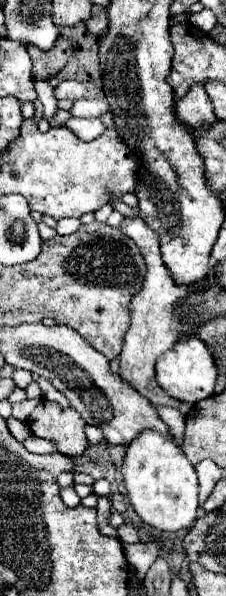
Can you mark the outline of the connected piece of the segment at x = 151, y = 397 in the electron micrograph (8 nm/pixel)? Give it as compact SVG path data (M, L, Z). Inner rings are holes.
M126 217L120 223L120 231L124 231L124 235L128 235L140 247L140 253L142 253L144 263L146 263L146 275L144 275L142 289L132 297L130 307L128 307L130 309L130 327L126 331L122 353L120 353L120 377L130 387L136 387L136 391L142 397L146 397L152 405L166 405L166 407L178 409L180 401L164 395L164 391L156 383L154 365L156 365L158 357L164 351L168 351L168 349L174 347L176 341L192 335L194 319L188 317L188 315L184 315L182 303L188 299L190 293L204 291L210 281L206 277L206 279L202 279L198 283L192 283L192 285L180 285L180 283L176 283L172 279L172 273L168 271L168 267L162 261L158 235L140 217Z

